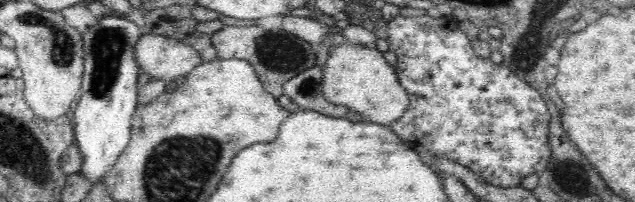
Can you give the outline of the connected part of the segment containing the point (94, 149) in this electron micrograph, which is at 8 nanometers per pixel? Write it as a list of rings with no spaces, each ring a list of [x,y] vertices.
[[[124,16],[102,18],[90,26],[84,47],[84,74],[78,108],[71,111],[75,140],[82,154],[80,175],[88,179],[92,186],[108,174],[116,165],[131,139],[132,118],[139,106],[138,63],[135,58],[136,40],[140,30],[134,22],[124,20]]]

